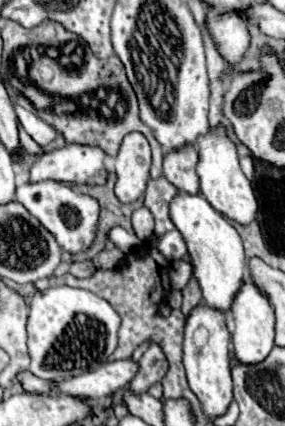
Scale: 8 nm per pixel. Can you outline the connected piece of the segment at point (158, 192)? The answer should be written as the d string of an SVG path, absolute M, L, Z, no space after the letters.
M156 178L148 182L146 196L144 196L144 206L150 208L156 220L156 234L164 234L168 230L174 230L176 226L170 220L170 202L178 194L176 186L172 186L166 178Z

